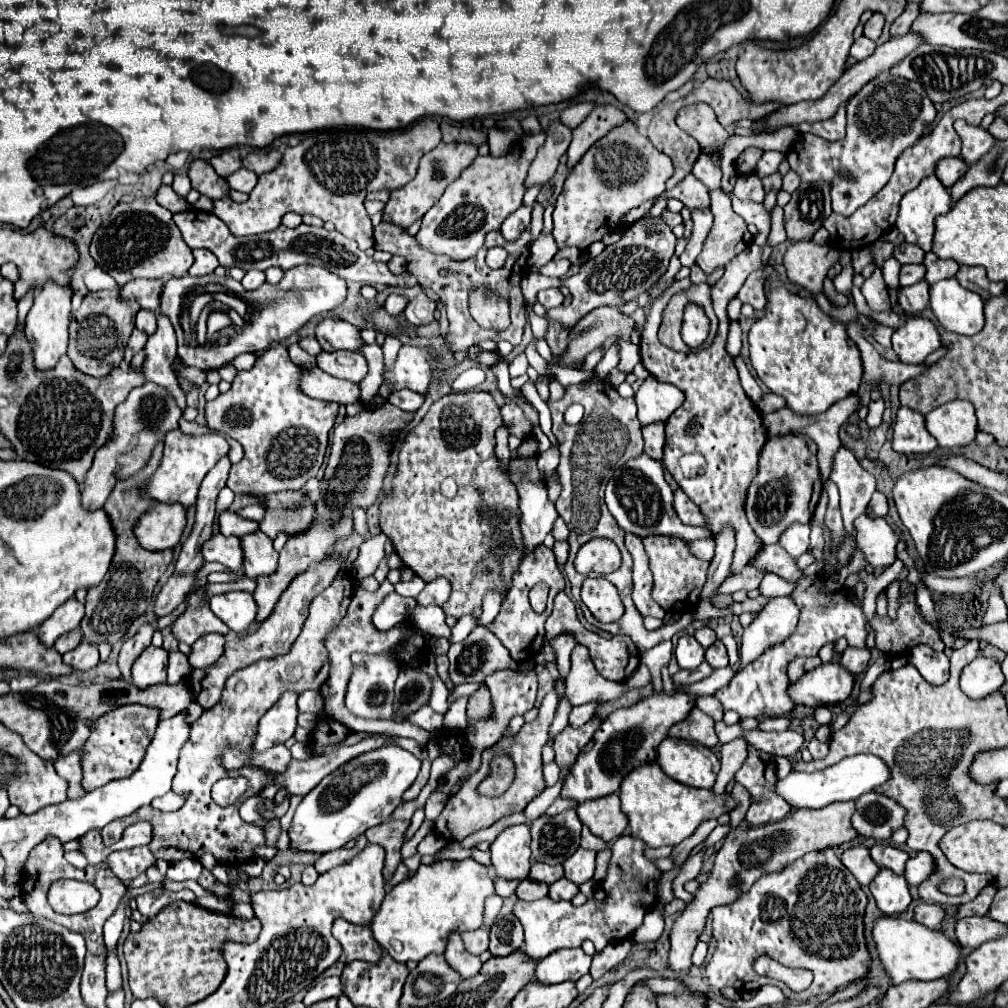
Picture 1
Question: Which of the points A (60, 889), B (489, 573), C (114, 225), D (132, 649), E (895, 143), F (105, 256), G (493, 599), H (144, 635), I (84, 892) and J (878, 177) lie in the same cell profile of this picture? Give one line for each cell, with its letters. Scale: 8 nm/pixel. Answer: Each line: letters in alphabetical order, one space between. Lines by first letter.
A I
B
C F
D H
E J
G

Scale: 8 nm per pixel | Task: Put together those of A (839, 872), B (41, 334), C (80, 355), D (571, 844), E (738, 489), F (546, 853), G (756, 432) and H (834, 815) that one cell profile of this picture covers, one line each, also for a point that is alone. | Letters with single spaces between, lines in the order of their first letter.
A
B
C
D F
E G
H

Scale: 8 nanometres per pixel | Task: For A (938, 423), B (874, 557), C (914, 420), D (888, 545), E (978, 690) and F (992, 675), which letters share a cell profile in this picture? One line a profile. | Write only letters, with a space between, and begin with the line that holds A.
A
B D
C
E F

